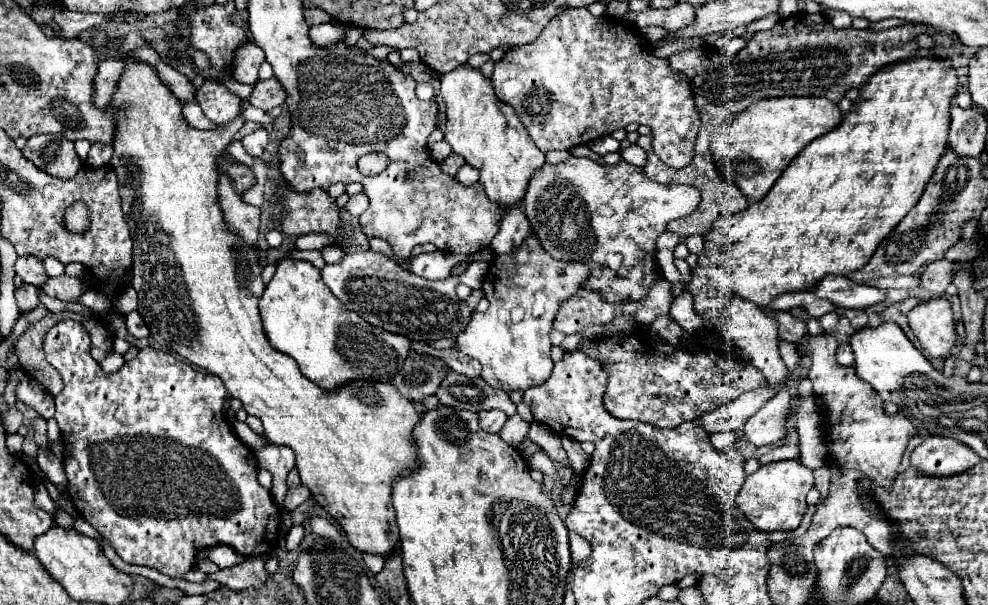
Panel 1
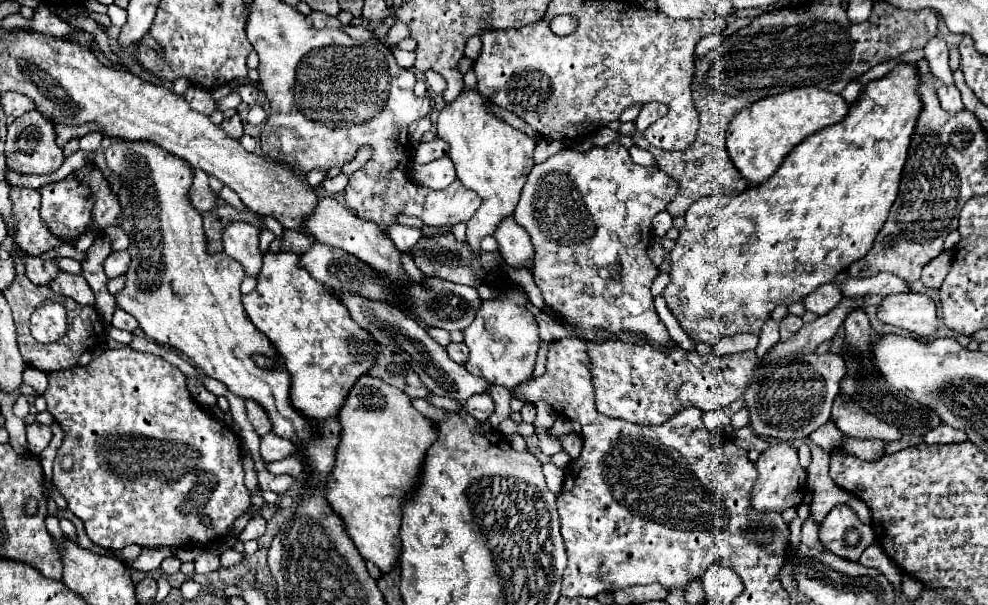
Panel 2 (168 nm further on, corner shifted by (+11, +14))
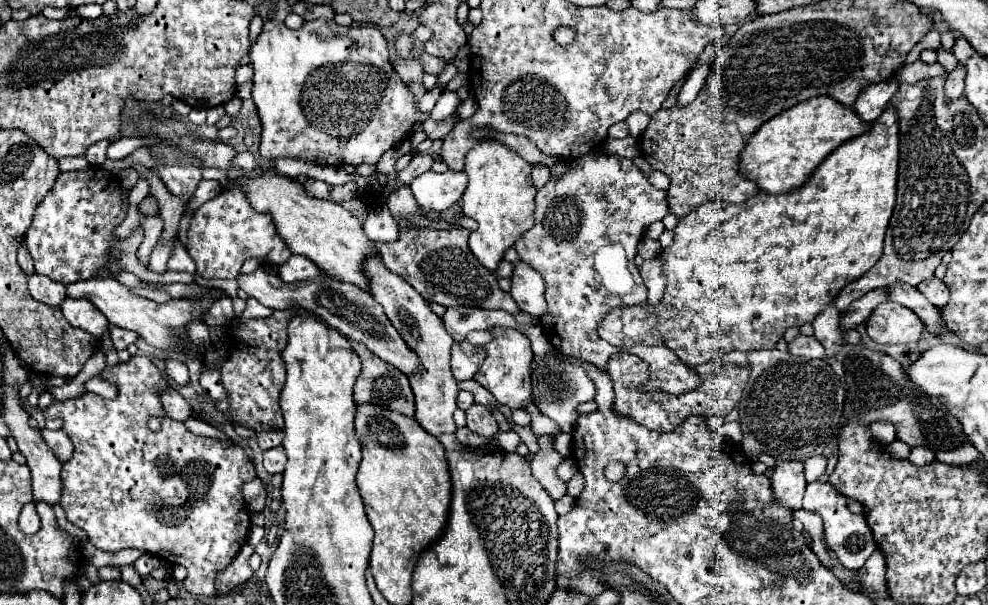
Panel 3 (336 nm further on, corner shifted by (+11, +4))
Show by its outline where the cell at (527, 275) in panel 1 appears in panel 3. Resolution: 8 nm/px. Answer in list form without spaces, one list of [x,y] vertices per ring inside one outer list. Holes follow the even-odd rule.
[[[493,328],[489,332],[495,336],[495,340],[485,344],[487,358],[473,380],[479,382],[483,388],[487,388],[499,404],[509,406],[511,410],[533,404],[531,378],[529,378],[529,364],[533,360],[533,350],[531,350],[529,338],[525,338],[521,332],[509,330],[509,328]]]

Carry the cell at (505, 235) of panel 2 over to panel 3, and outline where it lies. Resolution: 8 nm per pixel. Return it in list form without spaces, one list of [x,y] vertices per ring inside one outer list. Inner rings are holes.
[[[515,264],[515,272],[511,276],[513,288],[511,296],[519,304],[519,308],[531,316],[541,318],[547,312],[545,304],[545,280],[539,272],[529,268],[529,264]]]

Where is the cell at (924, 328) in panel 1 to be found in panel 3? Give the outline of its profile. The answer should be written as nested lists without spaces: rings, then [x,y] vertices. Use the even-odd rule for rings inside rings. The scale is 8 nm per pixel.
[[[891,300],[879,304],[867,320],[867,334],[877,344],[919,342],[923,328],[923,322],[913,310]]]

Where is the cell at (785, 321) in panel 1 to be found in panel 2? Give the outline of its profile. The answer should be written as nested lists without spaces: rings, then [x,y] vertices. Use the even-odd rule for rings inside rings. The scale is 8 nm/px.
[[[787,314],[781,322],[779,322],[779,330],[781,330],[781,340],[787,340],[791,338],[799,328],[803,326],[803,320],[799,316],[793,316],[793,314]]]

